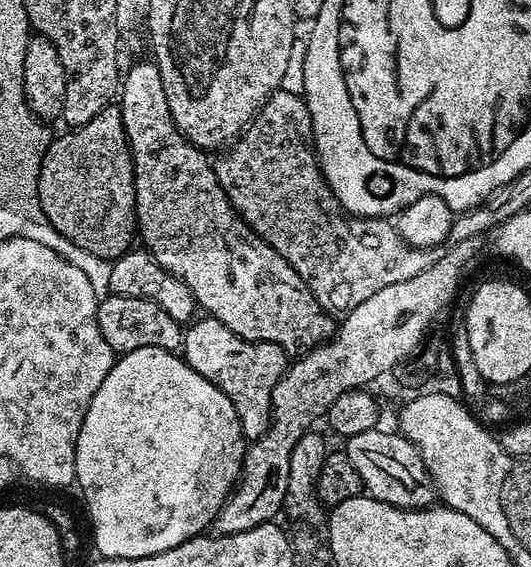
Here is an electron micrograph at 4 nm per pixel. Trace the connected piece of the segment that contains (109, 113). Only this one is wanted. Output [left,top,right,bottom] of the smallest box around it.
[39,104,137,259]

